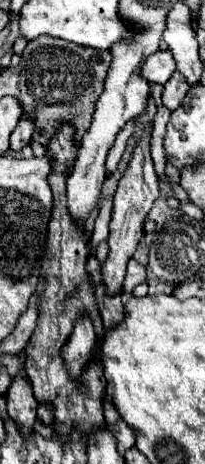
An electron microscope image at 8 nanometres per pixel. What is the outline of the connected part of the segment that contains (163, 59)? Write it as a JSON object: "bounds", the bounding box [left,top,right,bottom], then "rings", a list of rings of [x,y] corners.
{"bounds":[143,49,175,85],"rings":[[[169,49],[149,55],[145,59],[145,65],[143,65],[143,77],[147,81],[155,81],[161,85],[169,81],[173,71],[175,71],[175,59],[173,59],[173,53]]]}

